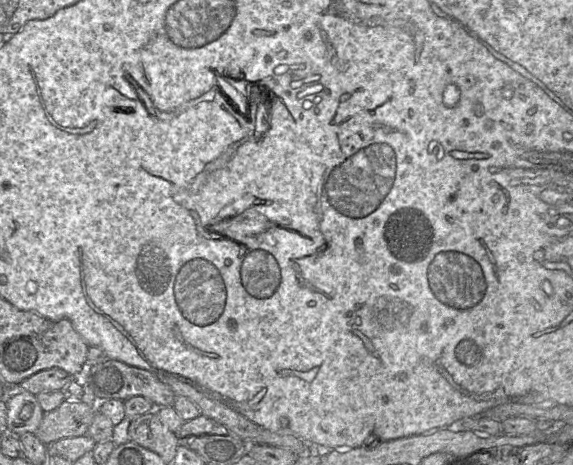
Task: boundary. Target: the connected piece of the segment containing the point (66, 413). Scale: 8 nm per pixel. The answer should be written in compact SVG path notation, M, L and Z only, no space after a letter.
M64 400L56 409L44 412L42 421L34 435L44 445L63 438L85 435L96 412L97 404Z

